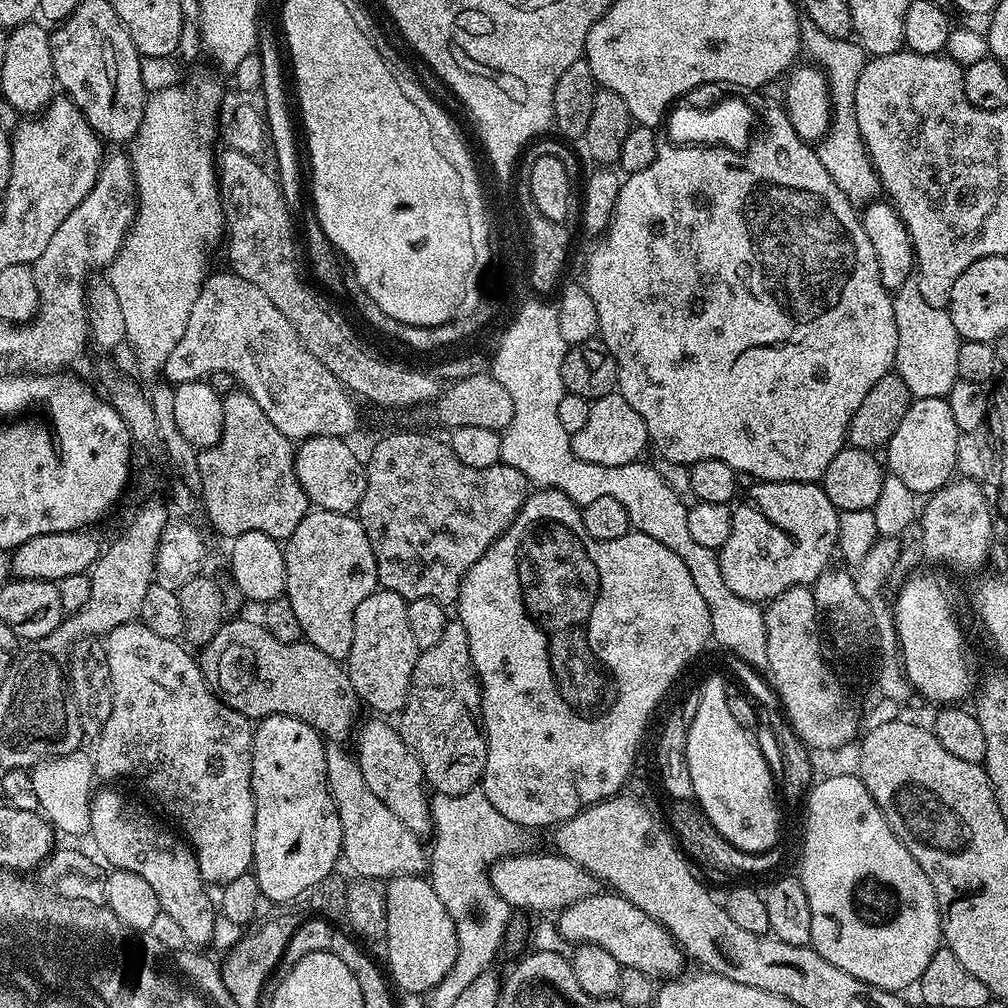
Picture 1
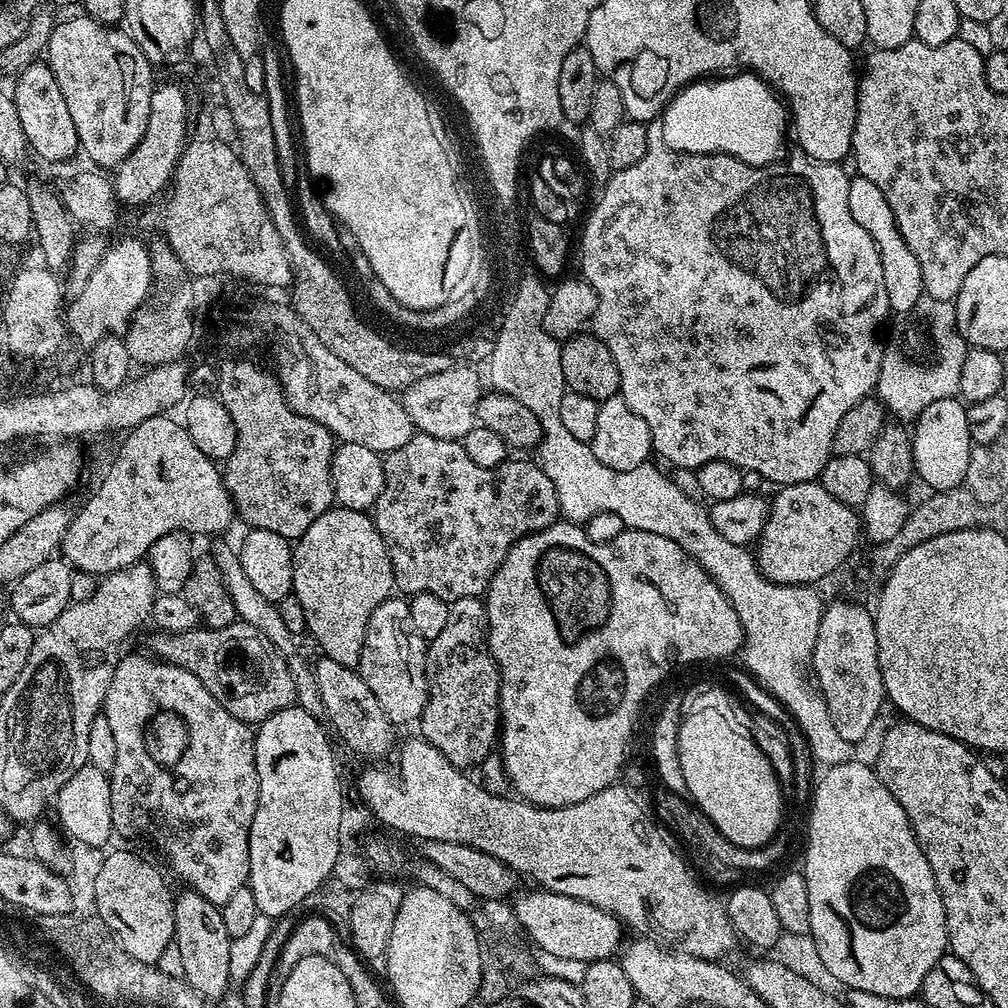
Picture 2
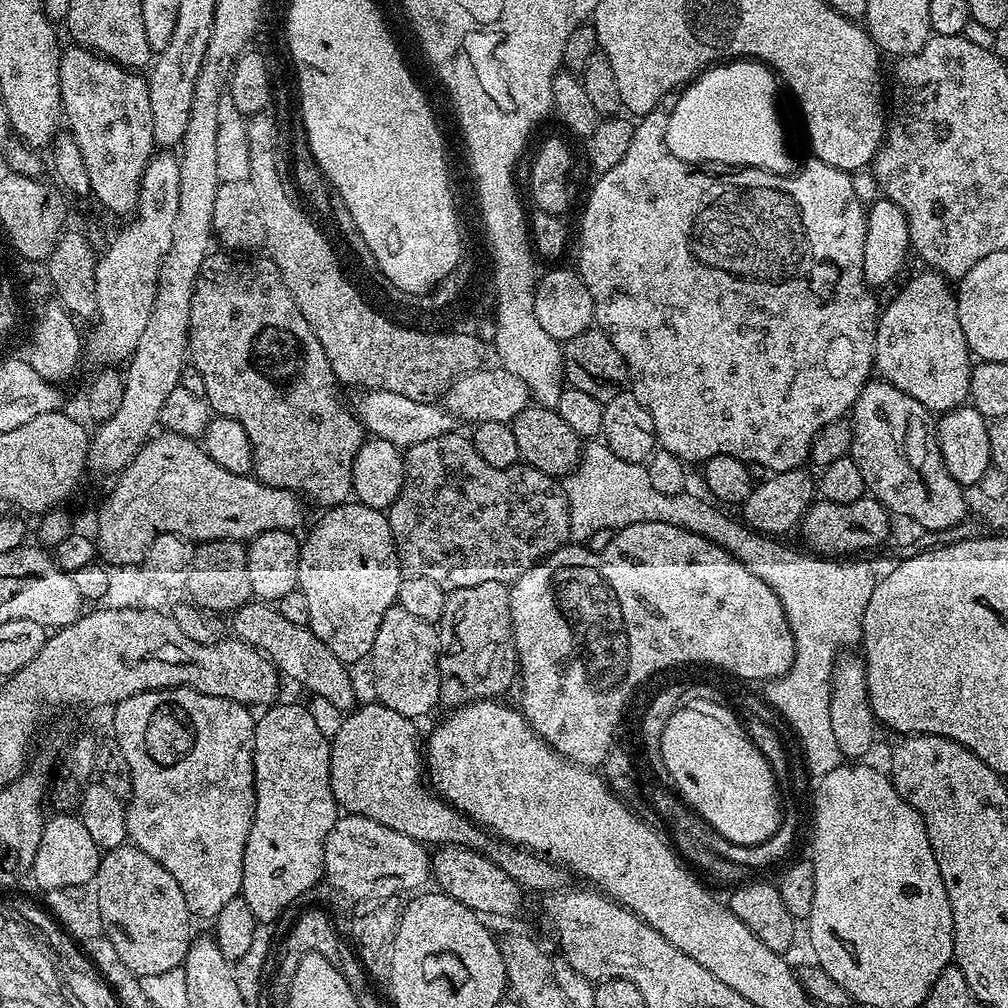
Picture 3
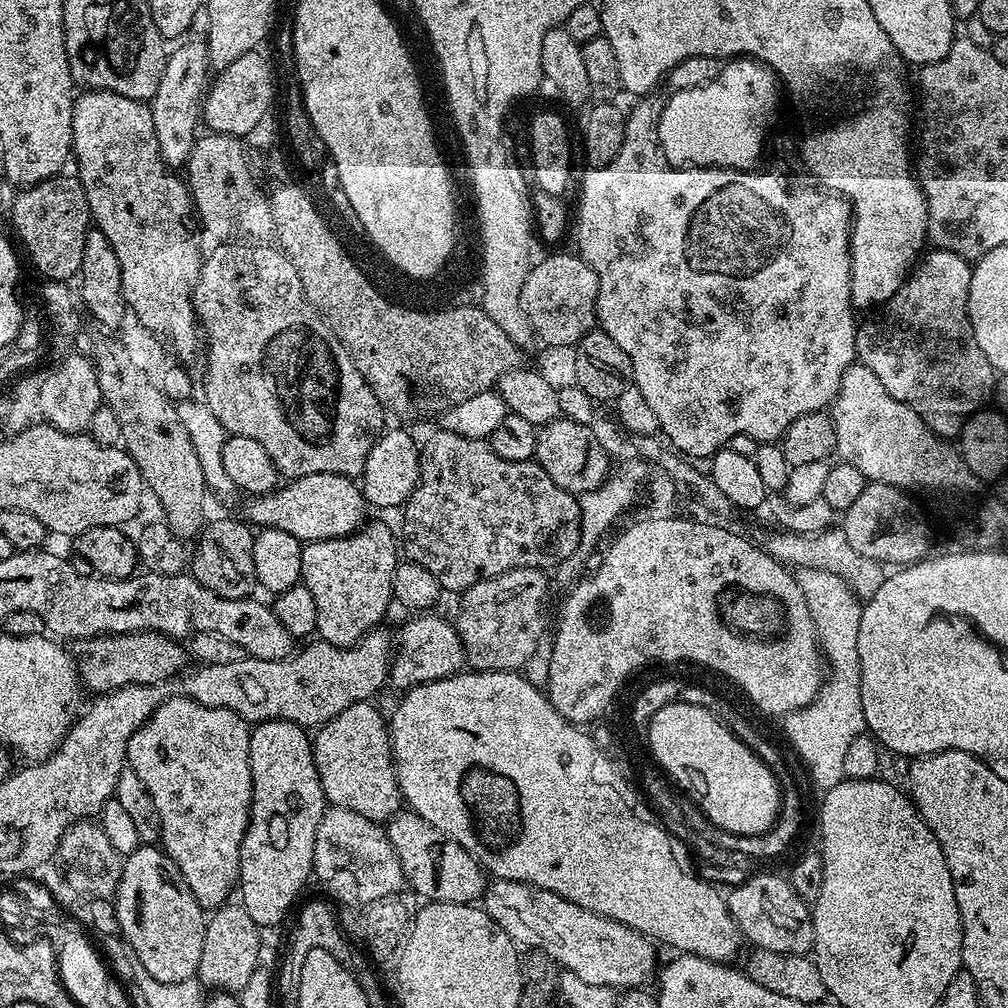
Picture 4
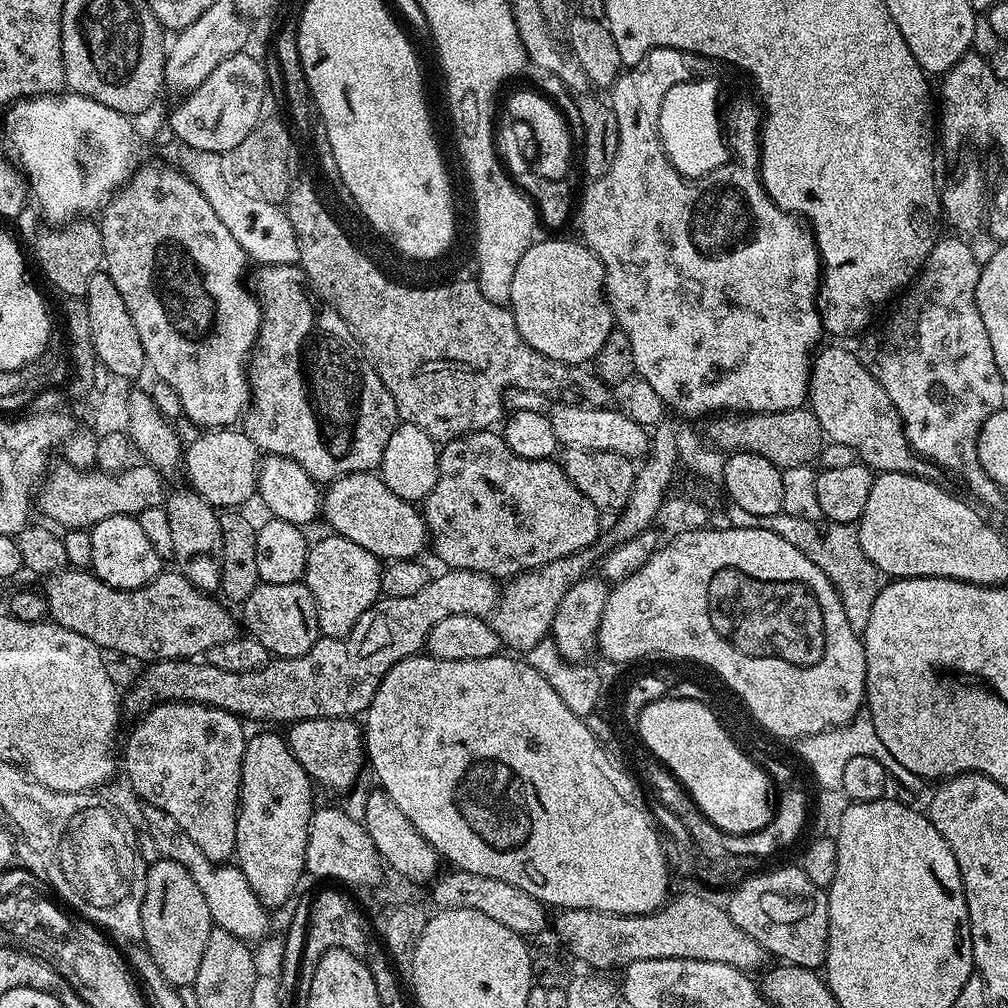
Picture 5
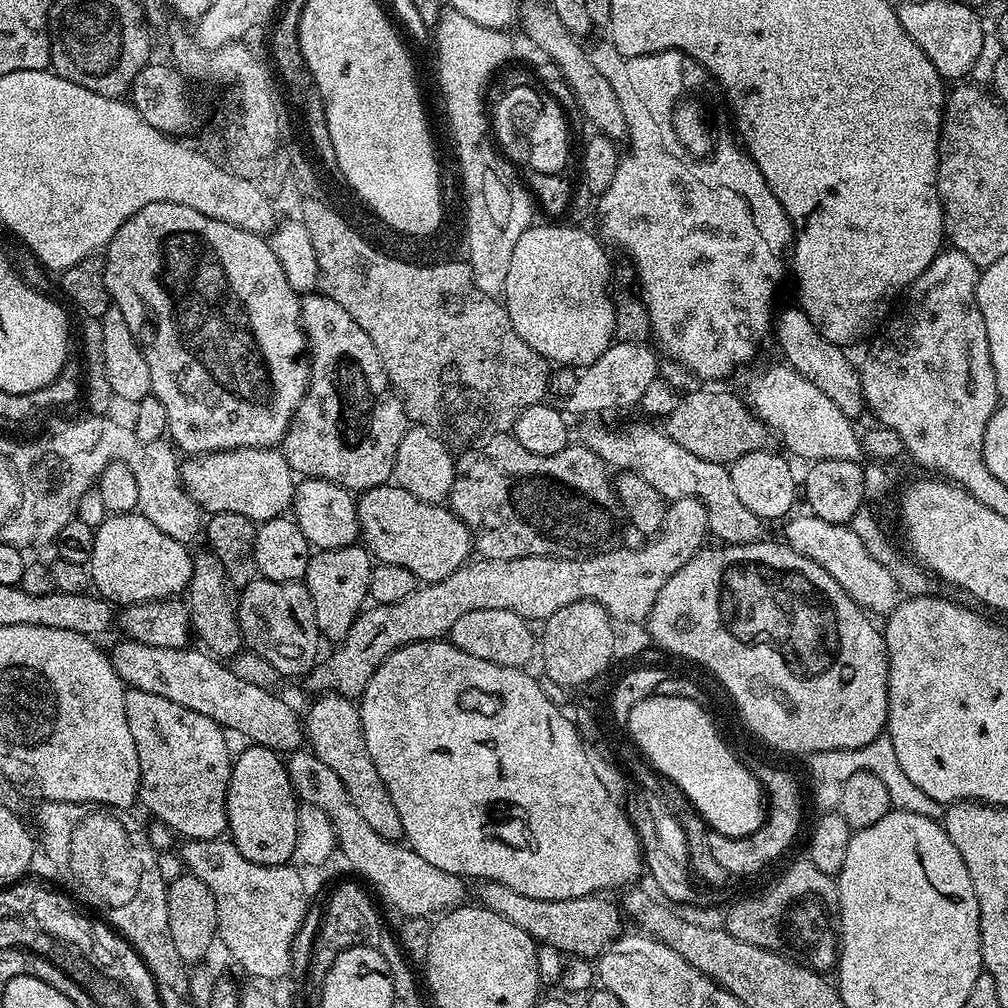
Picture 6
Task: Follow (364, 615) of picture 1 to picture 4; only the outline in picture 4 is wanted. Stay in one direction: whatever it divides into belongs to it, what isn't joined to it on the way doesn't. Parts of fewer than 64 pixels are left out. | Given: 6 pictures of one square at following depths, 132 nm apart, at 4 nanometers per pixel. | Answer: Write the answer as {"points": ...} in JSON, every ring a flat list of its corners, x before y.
{"points":[[416,614,404,624,400,636,398,632,398,643,394,648,392,658,392,667,390,669,390,680,394,685,397,684,400,690,407,690,425,684,426,682,434,682,441,680,447,676,455,676,457,672,465,667,464,647,460,641,460,635,456,632,455,623,451,619,443,620,440,616,432,616,436,614]]}

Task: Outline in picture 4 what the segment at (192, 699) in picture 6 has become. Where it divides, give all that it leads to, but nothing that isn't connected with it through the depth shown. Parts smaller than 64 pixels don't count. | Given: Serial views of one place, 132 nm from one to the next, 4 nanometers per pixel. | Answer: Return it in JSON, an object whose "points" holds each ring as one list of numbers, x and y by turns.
{"points":[[365,702,346,706,342,714,319,725,317,736,312,740,312,753,324,799,331,807,354,810,354,814,362,814,362,818,387,822,401,811,402,797,392,759,390,724,385,713,383,716,374,705]]}

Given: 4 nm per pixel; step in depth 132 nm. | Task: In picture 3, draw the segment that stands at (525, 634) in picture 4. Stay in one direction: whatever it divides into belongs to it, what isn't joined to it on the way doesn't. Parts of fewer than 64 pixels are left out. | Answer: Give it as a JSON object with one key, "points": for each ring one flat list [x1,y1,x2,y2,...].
{"points":[[482,582,482,586,466,586,448,593,446,610,438,625,438,655,436,668,440,672,440,704,455,710,461,704,473,704,475,700,491,700,503,697,508,687,513,687,518,676,516,647,510,622,509,585,502,582]]}

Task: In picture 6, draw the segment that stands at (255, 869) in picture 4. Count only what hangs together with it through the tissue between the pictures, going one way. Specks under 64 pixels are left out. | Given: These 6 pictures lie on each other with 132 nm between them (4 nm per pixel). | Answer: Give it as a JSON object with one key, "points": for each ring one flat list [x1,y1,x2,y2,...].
{"points":[[252,744,241,756,237,755,232,761,227,806,227,835,242,854,242,858,250,858,250,862,258,862,262,866,278,866,289,863,295,857,300,809,296,791,290,782,288,765,282,759,281,753,263,748,261,744]]}

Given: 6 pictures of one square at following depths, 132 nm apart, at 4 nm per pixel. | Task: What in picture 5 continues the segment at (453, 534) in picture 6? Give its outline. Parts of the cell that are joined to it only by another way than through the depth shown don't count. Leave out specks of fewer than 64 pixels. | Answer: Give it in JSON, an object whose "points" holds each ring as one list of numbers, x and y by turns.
{"points":[[375,471,355,472,331,481,322,496,322,520,335,535,358,542,381,562,417,559,430,540,421,509,413,501,398,498]]}

